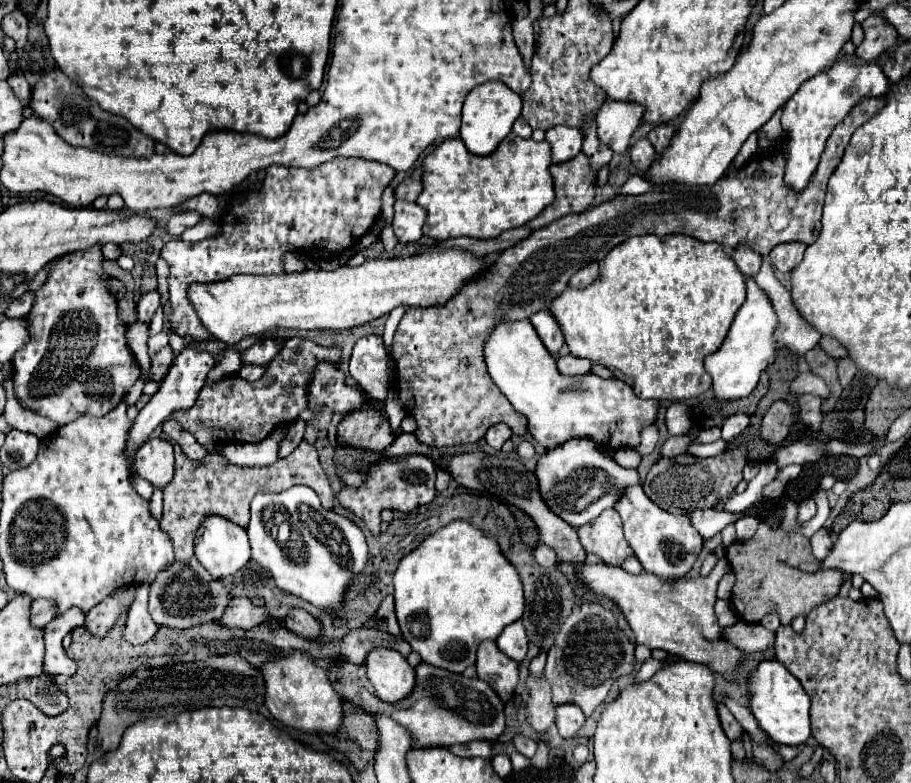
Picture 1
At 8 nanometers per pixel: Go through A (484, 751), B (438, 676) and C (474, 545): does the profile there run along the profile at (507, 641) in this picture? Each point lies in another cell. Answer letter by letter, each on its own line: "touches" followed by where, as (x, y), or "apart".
A: apart
B: apart
C: touches (505, 626)

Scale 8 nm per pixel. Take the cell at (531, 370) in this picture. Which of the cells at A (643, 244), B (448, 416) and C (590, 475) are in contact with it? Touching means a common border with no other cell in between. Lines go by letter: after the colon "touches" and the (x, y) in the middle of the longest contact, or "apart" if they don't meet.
A: touches (634, 391)
B: touches (492, 378)
C: touches (568, 439)

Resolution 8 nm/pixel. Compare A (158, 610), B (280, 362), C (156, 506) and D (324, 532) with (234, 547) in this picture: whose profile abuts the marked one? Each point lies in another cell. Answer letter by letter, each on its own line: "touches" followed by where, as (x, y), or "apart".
A: touches (207, 570)
B: apart
C: apart
D: touches (249, 543)

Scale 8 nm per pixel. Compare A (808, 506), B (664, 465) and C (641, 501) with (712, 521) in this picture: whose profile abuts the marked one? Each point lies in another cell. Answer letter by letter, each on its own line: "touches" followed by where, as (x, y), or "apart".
A: apart
B: touches (701, 509)
C: touches (695, 528)

